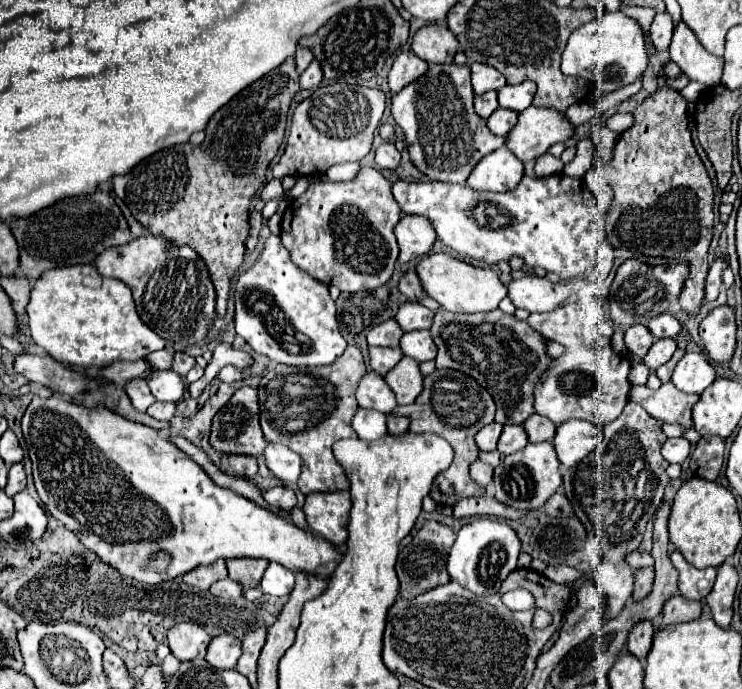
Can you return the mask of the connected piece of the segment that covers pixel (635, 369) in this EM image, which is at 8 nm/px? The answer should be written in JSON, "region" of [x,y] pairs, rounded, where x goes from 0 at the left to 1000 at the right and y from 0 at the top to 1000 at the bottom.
{"region":[[[865,528],[852,531],[852,537],[849,537],[849,557],[871,557],[873,543],[876,543],[876,537],[871,531],[865,531]]]}

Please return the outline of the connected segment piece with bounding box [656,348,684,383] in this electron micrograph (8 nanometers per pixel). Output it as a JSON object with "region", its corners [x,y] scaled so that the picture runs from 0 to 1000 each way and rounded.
{"region":[[[914,505],[914,508],[908,511],[906,520],[895,528],[895,531],[889,531],[889,534],[884,537],[884,544],[892,556],[899,556],[904,552],[906,540],[908,538],[908,534],[911,534],[911,530],[919,517],[922,517],[922,508],[919,508],[919,505]]]}

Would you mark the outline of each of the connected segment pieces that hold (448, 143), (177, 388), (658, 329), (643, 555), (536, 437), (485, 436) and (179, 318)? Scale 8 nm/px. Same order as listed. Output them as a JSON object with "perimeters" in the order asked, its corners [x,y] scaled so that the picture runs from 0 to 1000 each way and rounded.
{"perimeters":[[[[582,93],[574,107],[553,119],[528,139],[528,168],[544,189],[558,241],[582,261],[628,267],[636,244],[663,218],[679,212],[682,200],[655,186],[655,174],[639,163],[639,131],[633,122],[633,96]]],[[[205,537],[197,546],[197,554],[205,566],[205,575],[213,583],[243,583],[248,578],[248,552],[232,537]]],[[[895,453],[895,456],[889,456],[889,459],[884,459],[884,462],[879,462],[873,467],[873,479],[884,491],[911,491],[916,485],[919,473],[916,473],[916,467],[906,456]]],[[[863,797],[846,804],[844,807],[844,814],[853,829],[881,820],[881,811],[877,804],[864,800]]],[[[717,601],[704,618],[706,618],[714,642],[744,639],[749,630],[749,615],[739,612],[739,607],[728,607],[728,601]]],[[[668,612],[647,621],[647,627],[642,630],[644,650],[647,653],[668,653],[668,642],[671,642],[674,630],[677,630],[677,618],[668,615]]],[[[189,343],[167,357],[148,360],[129,374],[135,401],[167,406],[178,421],[186,459],[216,491],[232,496],[270,496],[278,491],[288,462],[291,424],[275,377],[253,357],[226,357],[218,345]]]]}

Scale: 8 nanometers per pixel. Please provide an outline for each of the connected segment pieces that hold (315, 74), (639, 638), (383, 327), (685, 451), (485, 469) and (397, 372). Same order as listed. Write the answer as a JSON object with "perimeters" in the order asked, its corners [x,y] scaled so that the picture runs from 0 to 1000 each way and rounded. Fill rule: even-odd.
{"perimeters":[[[[423,87],[423,90],[410,102],[410,107],[404,107],[404,128],[429,125],[431,116],[434,116],[434,102],[431,102],[431,93]]],[[[863,903],[863,909],[857,909],[857,914],[852,914],[852,920],[846,923],[846,946],[860,958],[868,958],[879,940],[879,923],[879,903]]],[[[520,464],[496,482],[496,499],[499,502],[536,502],[542,485],[544,482],[539,479],[534,464]]],[[[900,636],[892,644],[892,662],[903,673],[919,673],[930,659],[930,642],[925,636]]],[[[642,668],[636,673],[636,694],[639,694],[639,700],[644,700],[655,711],[663,711],[663,688],[666,688],[666,679],[658,676],[658,673],[652,673],[647,668]]],[[[542,520],[531,537],[520,543],[520,557],[534,572],[536,586],[555,586],[561,575],[569,569],[569,552],[563,525],[555,525],[555,520]]]]}

